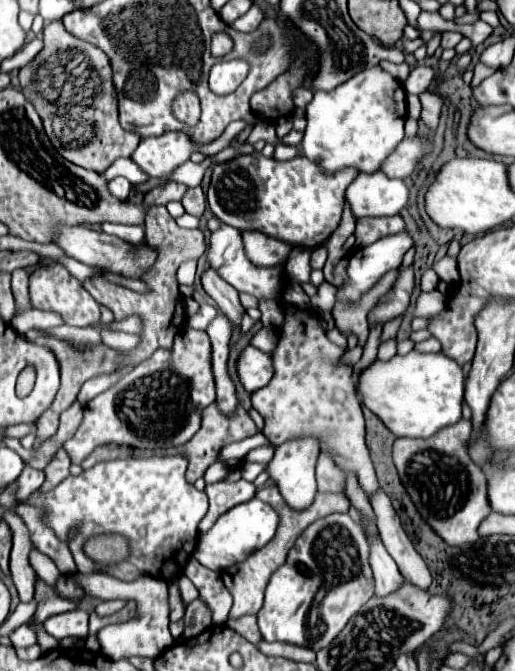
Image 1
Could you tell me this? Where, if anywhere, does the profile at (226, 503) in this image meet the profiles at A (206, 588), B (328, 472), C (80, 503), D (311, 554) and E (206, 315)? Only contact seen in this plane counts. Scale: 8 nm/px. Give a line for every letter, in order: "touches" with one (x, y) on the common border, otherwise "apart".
A: apart
B: apart
C: touches (206, 511)
D: apart
E: apart

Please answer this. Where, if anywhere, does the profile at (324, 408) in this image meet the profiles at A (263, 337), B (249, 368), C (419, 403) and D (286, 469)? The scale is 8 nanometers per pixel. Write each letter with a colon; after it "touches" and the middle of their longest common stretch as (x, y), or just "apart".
A: touches (277, 343)
B: touches (272, 375)
C: touches (357, 394)
D: touches (303, 435)

